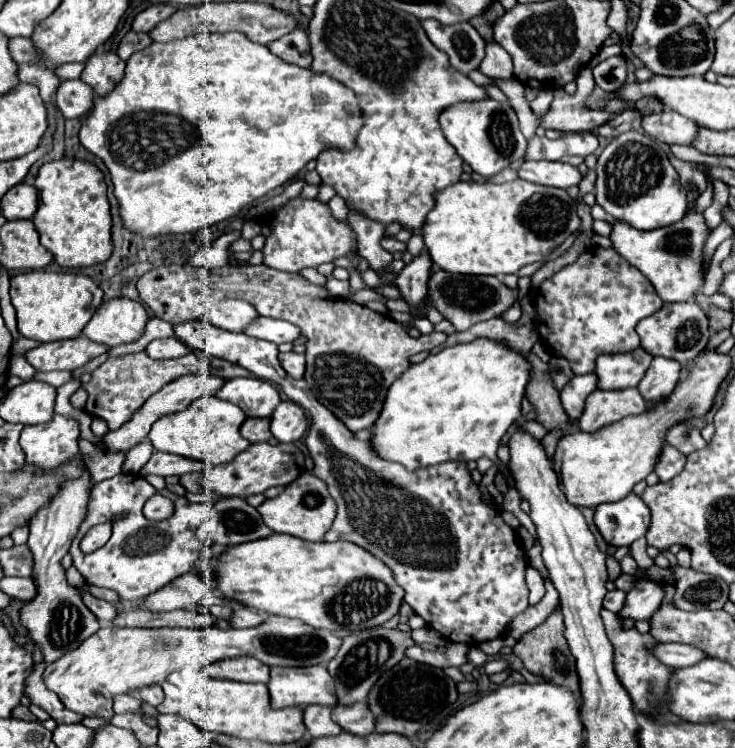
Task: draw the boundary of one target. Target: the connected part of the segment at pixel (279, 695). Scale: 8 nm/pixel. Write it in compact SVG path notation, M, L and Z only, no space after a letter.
M325 665L313 667L271 667L269 677L269 695L271 707L297 707L307 705L335 705L337 697L333 695L333 679Z

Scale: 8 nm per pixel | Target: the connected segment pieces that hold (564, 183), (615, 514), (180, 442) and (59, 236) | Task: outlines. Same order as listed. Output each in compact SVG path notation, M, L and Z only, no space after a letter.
M525 161L519 169L519 177L539 185L553 185L559 189L569 189L581 183L583 175L577 167L563 161Z
M635 493L615 503L603 503L595 509L595 525L603 539L613 547L631 545L649 529L649 507Z
M205 395L193 401L185 411L163 415L161 419L157 419L149 431L149 439L157 451L199 459L209 465L221 465L229 463L237 453L249 447L249 441L239 433L239 427L245 419L247 415L237 405L215 395Z
M79 159L49 161L39 169L35 187L39 189L39 209L33 223L39 221L41 243L53 253L55 261L73 269L105 263L113 253L113 219L103 173L93 163Z

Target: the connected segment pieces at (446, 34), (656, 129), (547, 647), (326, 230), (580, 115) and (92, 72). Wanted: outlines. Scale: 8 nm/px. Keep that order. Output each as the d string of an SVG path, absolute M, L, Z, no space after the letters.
M425 19L421 25L433 45L447 53L453 69L461 71L463 75L479 69L485 57L485 41L471 23L455 23L441 29L441 23L435 19Z
M663 109L661 113L645 115L641 119L641 125L647 131L647 135L657 137L667 145L673 145L673 143L689 145L697 135L697 125L673 109Z
M557 607L541 625L537 625L529 633L525 633L517 641L517 645L513 647L513 653L523 661L523 665L531 673L541 675L541 677L547 677L547 679L551 679L557 685L569 687L577 695L577 699L581 699L581 695L579 695L579 679L577 679L577 673L575 673L575 659L573 659L573 655L569 651L569 645L567 645L567 641L563 637L563 615L561 615L561 607Z
M291 199L283 209L273 215L273 231L263 247L263 263L277 271L301 271L329 263L335 257L345 257L355 247L353 229L333 219L327 205L315 199Z
M591 67L581 69L576 78L577 91L569 95L561 87L555 89L555 99L545 115L539 117L543 129L555 131L593 131L597 125L609 119L607 111L595 111L587 107L587 97L591 95L595 81Z
M115 53L93 55L81 73L81 81L93 87L95 95L109 95L125 75L125 61L121 61Z

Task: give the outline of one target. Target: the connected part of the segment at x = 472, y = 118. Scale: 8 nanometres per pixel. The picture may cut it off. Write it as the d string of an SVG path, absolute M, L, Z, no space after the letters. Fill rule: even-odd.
M495 99L481 103L457 103L453 107L447 107L439 115L439 123L445 139L455 147L457 155L483 177L501 173L503 169L511 167L511 163L519 161L527 151L527 139L519 131L515 111L511 107L503 107Z

